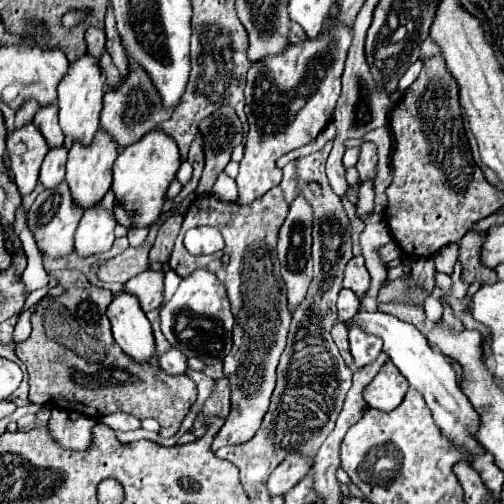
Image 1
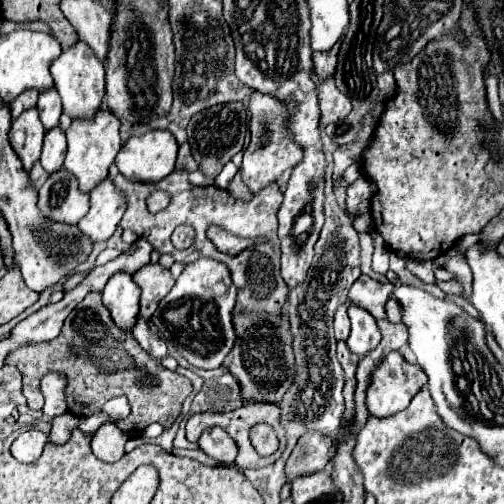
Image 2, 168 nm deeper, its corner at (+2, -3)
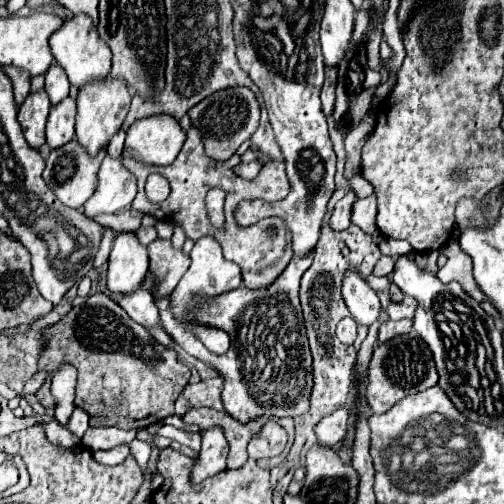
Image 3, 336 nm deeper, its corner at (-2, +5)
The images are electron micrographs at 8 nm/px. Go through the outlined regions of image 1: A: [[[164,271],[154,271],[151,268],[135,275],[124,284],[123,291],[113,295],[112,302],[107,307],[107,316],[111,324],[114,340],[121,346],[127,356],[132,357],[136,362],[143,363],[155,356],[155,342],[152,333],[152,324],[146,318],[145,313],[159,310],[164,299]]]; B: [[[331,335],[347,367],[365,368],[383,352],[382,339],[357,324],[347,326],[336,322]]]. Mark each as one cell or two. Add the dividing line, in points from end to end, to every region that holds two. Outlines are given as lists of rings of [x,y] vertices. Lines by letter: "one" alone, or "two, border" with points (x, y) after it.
A: two, border (125, 288), (137, 298), (139, 306), (144, 313)
B: two, border (349, 326), (347, 328), (348, 350), (354, 366)

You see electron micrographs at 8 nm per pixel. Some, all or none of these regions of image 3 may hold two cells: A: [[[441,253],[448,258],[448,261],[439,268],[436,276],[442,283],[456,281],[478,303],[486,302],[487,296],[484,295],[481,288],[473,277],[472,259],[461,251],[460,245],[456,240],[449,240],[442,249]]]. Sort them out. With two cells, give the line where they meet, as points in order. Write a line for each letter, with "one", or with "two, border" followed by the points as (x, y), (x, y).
A: one

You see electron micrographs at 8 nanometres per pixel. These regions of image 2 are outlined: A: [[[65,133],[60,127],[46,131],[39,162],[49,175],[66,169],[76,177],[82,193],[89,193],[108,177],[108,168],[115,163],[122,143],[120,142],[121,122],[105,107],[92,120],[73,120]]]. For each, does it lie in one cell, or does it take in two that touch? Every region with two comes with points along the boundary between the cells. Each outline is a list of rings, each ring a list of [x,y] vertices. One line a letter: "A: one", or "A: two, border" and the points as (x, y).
A: two, border (65, 133), (65, 151), (64, 168)

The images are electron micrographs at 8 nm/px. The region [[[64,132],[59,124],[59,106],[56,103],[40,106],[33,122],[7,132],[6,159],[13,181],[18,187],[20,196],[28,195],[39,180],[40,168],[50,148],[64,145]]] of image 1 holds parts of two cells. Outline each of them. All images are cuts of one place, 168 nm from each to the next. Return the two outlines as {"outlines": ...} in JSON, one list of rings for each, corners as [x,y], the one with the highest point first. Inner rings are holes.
{"outlines":[[[[56,103],[40,106],[33,123],[40,129],[49,147],[59,148],[64,145],[65,136],[60,128],[59,106]]],[[[33,122],[7,132],[6,159],[20,196],[28,195],[35,188],[42,162],[50,148]]]]}

